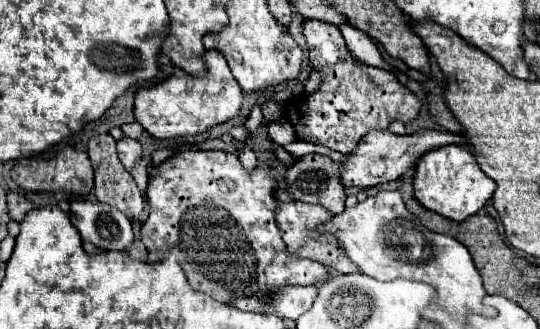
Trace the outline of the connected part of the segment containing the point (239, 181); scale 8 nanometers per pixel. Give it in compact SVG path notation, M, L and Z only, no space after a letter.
M180 150L176 152L172 158L168 158L166 162L162 162L160 166L154 166L150 170L150 178L148 178L148 202L150 202L150 216L148 220L142 224L142 242L148 250L148 262L158 262L158 260L166 260L166 258L174 258L176 262L180 262L182 270L188 276L188 284L198 290L204 292L208 296L212 296L218 302L228 302L230 298L238 298L238 296L258 296L264 298L266 294L270 294L272 288L276 286L308 286L308 284L322 284L324 280L328 280L328 270L314 260L300 260L294 258L292 254L288 254L284 250L284 242L280 238L280 230L274 222L274 212L276 212L276 198L274 198L274 190L276 190L276 180L272 176L270 168L262 168L258 166L254 172L246 172L238 160L236 154L226 154L220 150Z

